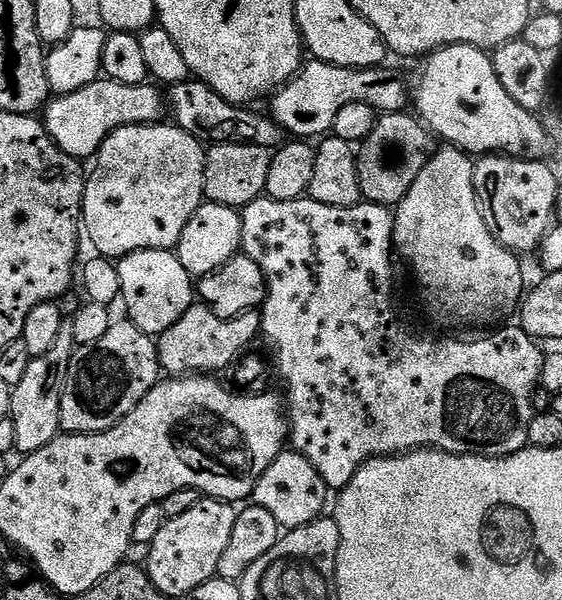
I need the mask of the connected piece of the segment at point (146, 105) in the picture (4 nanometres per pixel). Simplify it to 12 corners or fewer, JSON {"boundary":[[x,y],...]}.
{"boundary":[[102,77],[43,108],[63,153],[92,160],[115,129],[162,122],[149,81]]}

